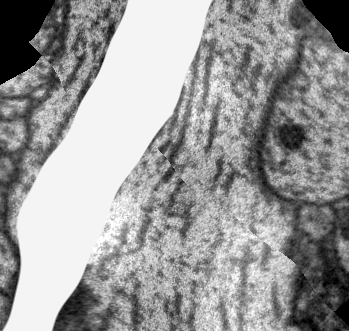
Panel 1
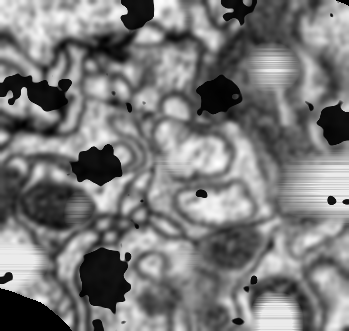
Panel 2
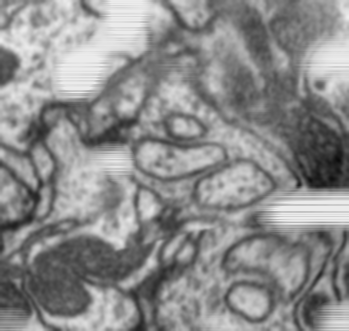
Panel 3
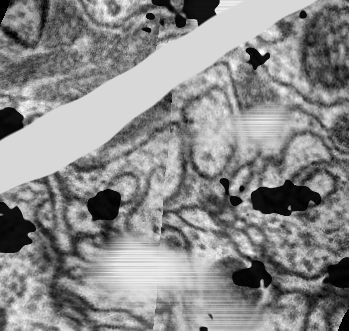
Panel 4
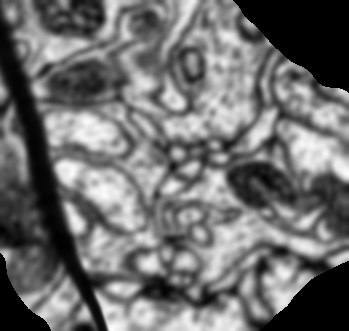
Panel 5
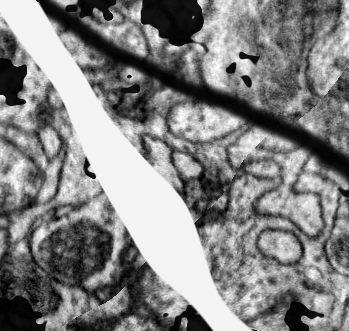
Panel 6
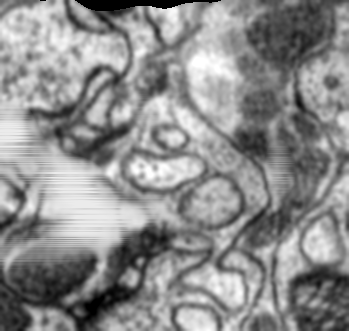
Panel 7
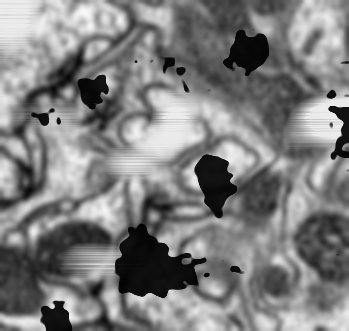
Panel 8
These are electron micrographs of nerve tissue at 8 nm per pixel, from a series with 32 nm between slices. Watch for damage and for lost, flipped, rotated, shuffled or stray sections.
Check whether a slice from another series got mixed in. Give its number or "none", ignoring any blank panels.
1

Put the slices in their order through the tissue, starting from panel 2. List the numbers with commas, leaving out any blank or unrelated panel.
2, 5, 8, 4, 3, 6, 7

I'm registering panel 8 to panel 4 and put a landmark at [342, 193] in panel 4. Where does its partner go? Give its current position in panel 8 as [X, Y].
[219, 310]

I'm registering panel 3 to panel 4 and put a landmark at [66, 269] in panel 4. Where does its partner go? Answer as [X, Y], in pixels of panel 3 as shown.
[72, 108]

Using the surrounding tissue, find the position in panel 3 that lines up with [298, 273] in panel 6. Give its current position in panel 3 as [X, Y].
[263, 330]

